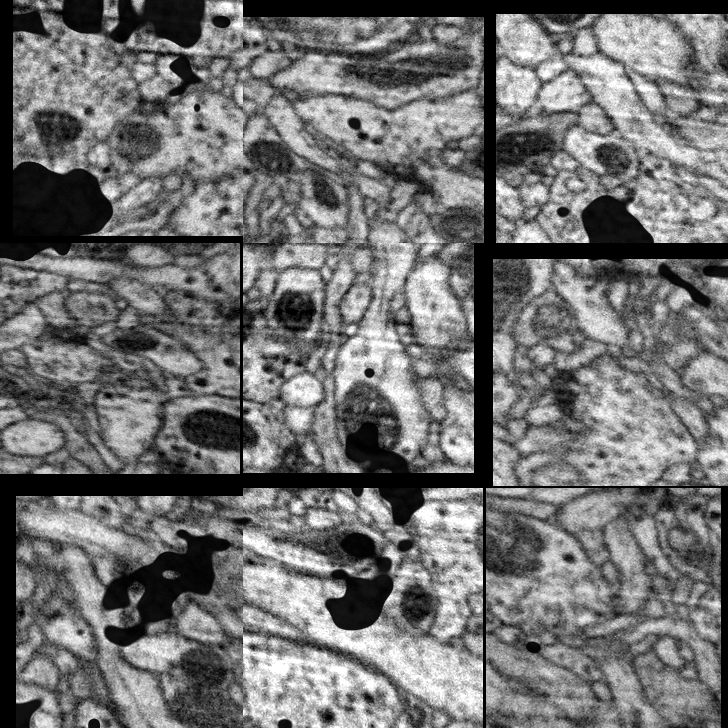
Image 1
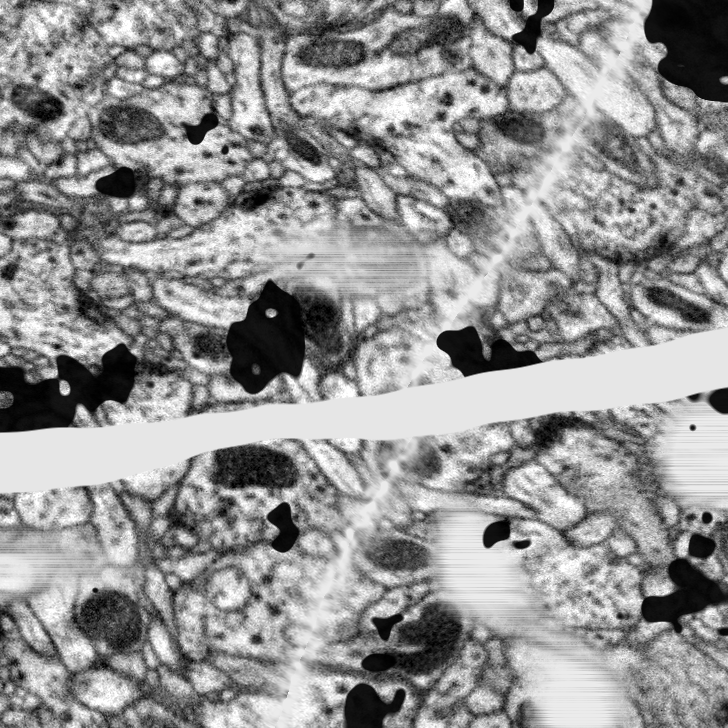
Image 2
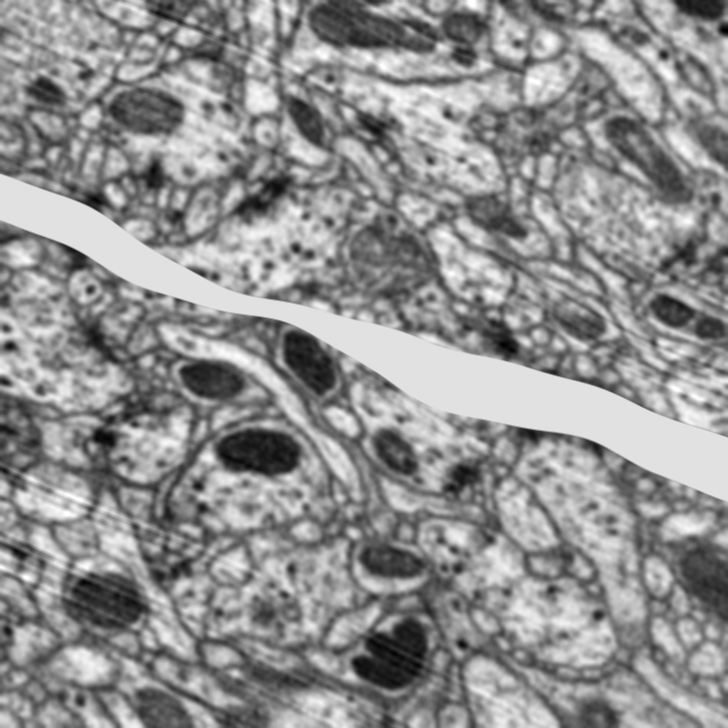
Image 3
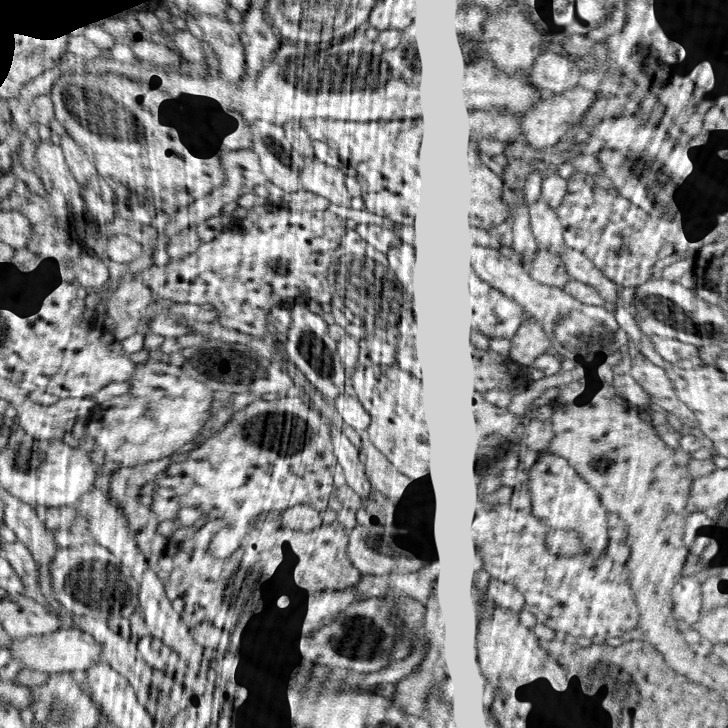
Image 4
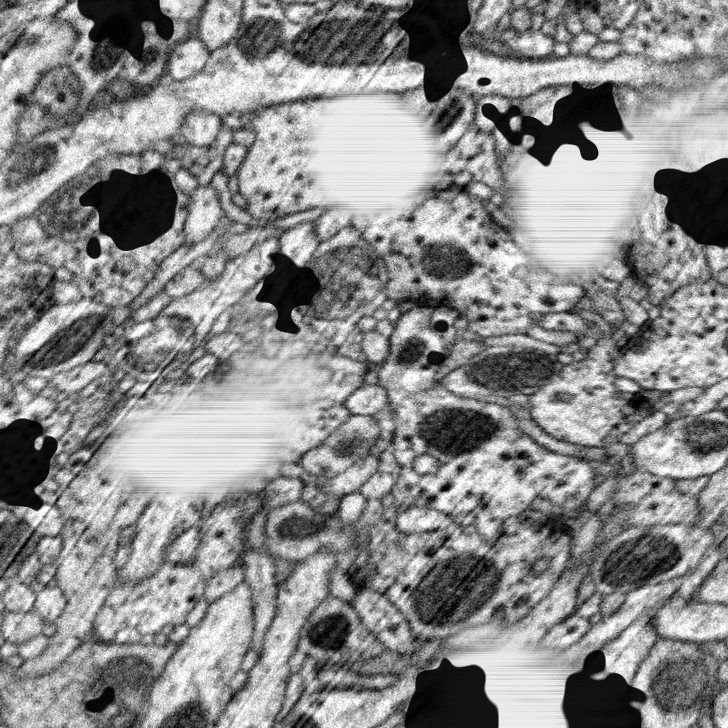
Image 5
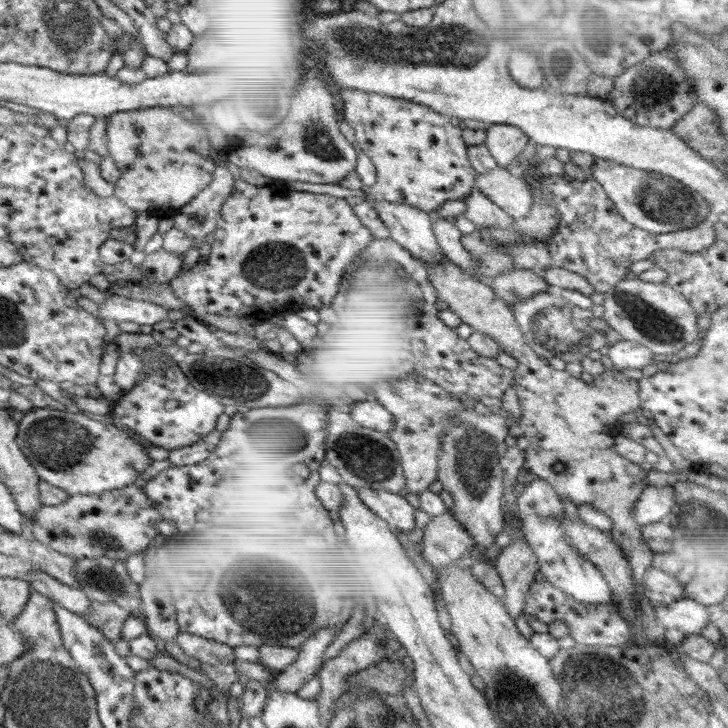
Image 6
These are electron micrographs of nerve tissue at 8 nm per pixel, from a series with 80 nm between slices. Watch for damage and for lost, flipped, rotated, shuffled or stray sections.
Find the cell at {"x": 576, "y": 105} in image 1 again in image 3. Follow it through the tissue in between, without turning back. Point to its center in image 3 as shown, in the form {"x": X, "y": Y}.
{"x": 543, "y": 82}

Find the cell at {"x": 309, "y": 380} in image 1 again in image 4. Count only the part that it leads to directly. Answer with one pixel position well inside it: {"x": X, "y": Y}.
{"x": 352, "y": 411}

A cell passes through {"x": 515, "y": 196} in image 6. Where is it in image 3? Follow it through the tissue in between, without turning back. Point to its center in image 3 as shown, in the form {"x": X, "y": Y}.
{"x": 543, "y": 207}

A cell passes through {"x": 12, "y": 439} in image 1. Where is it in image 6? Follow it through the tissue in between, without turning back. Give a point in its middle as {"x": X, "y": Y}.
{"x": 81, "y": 456}

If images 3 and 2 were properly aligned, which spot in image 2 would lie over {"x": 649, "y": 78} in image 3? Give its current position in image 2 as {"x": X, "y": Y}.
{"x": 631, "y": 94}

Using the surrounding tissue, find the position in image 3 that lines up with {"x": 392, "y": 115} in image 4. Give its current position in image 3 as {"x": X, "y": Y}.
{"x": 432, "y": 83}

